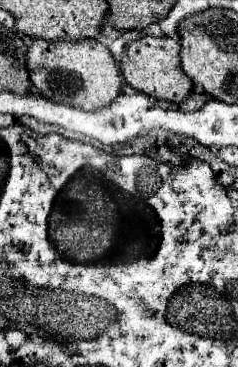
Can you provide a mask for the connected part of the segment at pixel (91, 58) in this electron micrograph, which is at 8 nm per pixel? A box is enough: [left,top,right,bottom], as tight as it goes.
[26,39,122,111]

